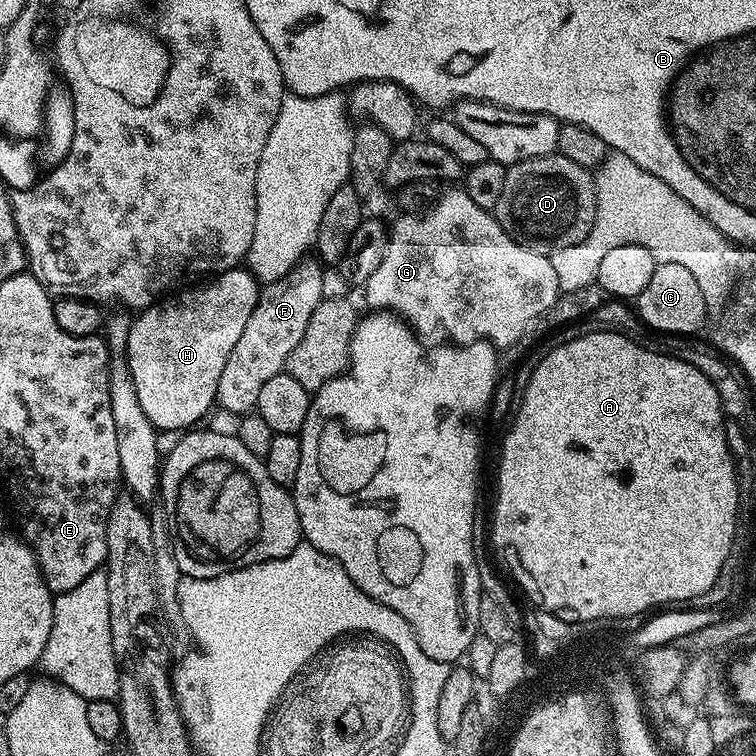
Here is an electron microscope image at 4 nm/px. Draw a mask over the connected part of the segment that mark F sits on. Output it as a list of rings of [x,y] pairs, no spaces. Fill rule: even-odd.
[[[305,258],[299,264],[295,264],[281,280],[261,287],[260,297],[254,306],[254,314],[250,314],[242,330],[242,338],[238,338],[234,350],[230,350],[230,358],[226,358],[226,366],[222,369],[222,378],[218,378],[216,404],[219,407],[233,412],[236,418],[255,409],[258,390],[262,390],[262,385],[270,382],[270,378],[285,371],[290,350],[298,346],[302,333],[310,323],[310,314],[318,310],[321,300],[324,299],[322,294],[324,274],[325,269],[315,259]]]

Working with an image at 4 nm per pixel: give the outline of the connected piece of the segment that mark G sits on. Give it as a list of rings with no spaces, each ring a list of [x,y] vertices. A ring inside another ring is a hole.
[[[452,186],[449,188],[452,188],[449,192],[441,191],[435,203],[423,214],[401,215],[399,217],[401,220],[396,225],[391,225],[386,254],[382,254],[382,262],[378,265],[378,270],[374,270],[374,274],[370,274],[367,284],[363,285],[362,292],[364,292],[365,298],[368,299],[369,309],[387,310],[399,316],[401,320],[411,325],[416,335],[421,338],[427,338],[429,341],[432,339],[432,342],[445,340],[456,346],[486,340],[497,349],[509,348],[512,344],[520,343],[522,334],[526,334],[528,327],[532,324],[539,325],[540,320],[547,317],[548,312],[560,299],[562,293],[558,286],[558,277],[555,274],[554,266],[551,259],[543,251],[519,244],[513,236],[506,234],[506,230],[502,230],[502,226],[496,221],[495,215],[489,209],[474,206],[474,201],[464,193],[463,187]]]

